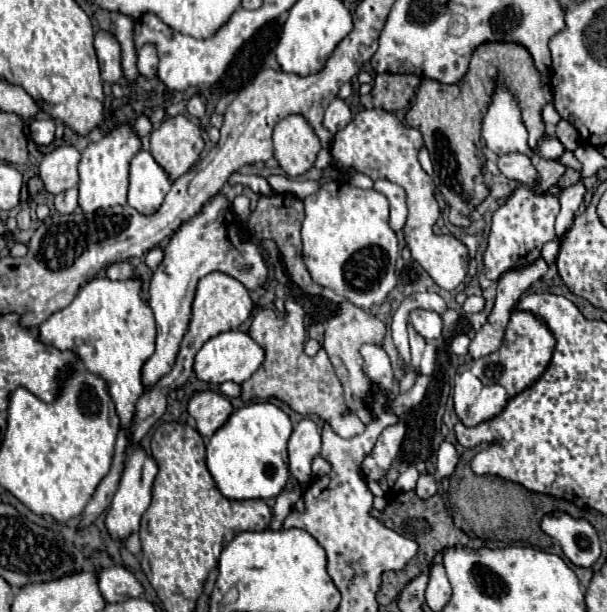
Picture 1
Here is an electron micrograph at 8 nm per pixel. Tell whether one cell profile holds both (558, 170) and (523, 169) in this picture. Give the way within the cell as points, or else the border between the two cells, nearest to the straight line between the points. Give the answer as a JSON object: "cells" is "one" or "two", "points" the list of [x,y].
{"cells":"two","points":[[530,157],[533,166],[535,166],[536,168],[537,173],[536,185],[533,186]]}

